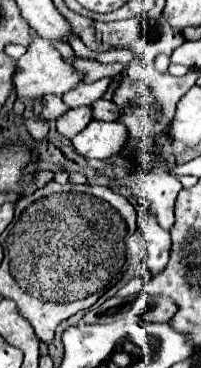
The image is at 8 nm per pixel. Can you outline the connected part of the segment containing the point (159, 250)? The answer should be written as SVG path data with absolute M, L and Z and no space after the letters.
M147 211L145 215L139 217L139 231L143 235L143 245L147 249L145 265L147 265L149 273L155 277L165 269L165 265L169 261L169 249L171 249L169 233L157 225L151 211Z

